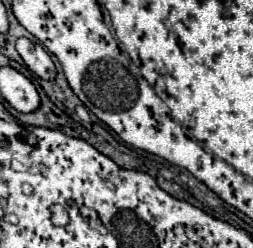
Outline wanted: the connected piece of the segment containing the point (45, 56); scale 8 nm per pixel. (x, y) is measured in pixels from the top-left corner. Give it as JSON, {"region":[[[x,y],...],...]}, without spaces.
{"region":[[[20,38],[16,42],[16,50],[22,56],[24,64],[30,68],[30,72],[34,72],[34,75],[40,76],[44,80],[54,80],[56,66],[54,66],[50,54],[38,42],[32,42],[28,38]]]}

